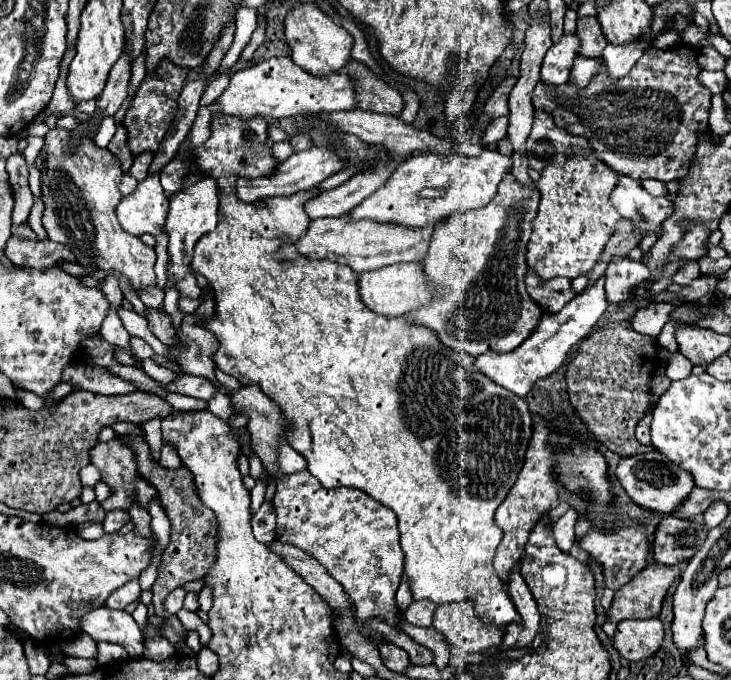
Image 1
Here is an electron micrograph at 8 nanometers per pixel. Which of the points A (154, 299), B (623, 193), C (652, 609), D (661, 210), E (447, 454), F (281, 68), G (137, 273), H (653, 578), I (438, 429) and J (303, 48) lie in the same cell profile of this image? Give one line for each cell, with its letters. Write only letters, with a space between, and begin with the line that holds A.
A
B D
C H
E I
F
G
J

